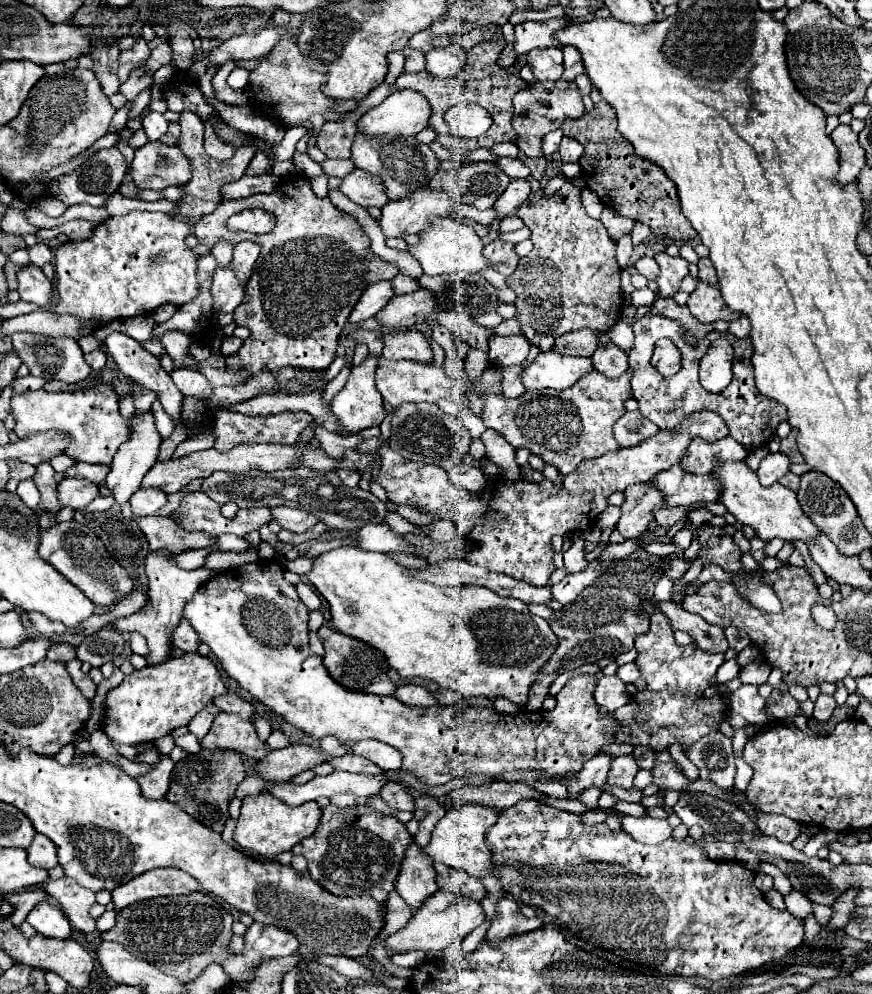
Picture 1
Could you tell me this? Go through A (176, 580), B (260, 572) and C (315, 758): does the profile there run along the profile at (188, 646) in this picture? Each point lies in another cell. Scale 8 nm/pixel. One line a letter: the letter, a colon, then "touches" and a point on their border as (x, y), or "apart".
A: touches (172, 632)
B: touches (192, 628)
C: apart

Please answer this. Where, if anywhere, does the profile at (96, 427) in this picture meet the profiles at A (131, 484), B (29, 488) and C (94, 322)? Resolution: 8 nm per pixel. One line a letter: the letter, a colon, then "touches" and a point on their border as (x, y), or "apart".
A: touches (124, 442)
B: apart
C: apart

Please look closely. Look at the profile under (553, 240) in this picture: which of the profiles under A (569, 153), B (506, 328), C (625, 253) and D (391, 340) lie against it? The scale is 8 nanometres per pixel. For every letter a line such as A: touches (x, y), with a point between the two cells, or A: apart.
A: apart
B: touches (520, 327)
C: touches (615, 257)
D: apart

